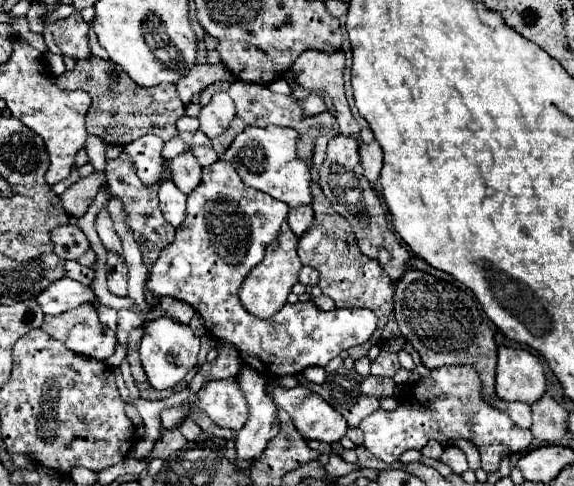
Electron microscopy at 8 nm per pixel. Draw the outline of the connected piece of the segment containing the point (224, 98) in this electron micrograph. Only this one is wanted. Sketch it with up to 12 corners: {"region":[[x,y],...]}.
{"region":[[215,93],[201,109],[201,131],[215,139],[235,117],[233,99]]}

